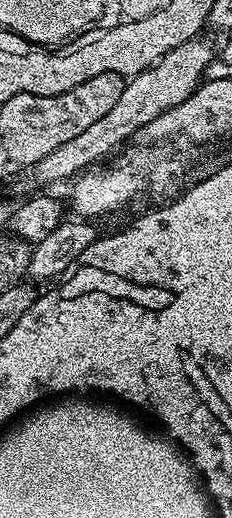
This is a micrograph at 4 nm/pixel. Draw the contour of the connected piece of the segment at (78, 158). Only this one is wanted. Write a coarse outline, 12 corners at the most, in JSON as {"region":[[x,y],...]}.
{"region":[[199,36],[127,81],[76,140],[29,167],[34,188],[101,163],[202,85]]}

